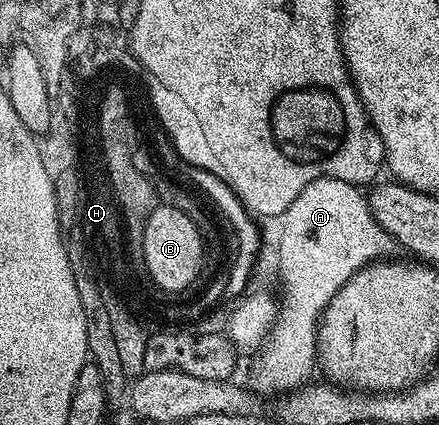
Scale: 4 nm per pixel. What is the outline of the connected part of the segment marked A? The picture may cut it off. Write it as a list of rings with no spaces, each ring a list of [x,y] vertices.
[[[321,177],[308,183],[283,215],[284,240],[281,242],[281,252],[278,256],[280,265],[276,271],[282,279],[284,293],[280,296],[273,327],[263,341],[261,349],[257,350],[255,357],[258,358],[254,361],[254,370],[250,373],[250,381],[248,380],[249,388],[259,395],[284,395],[309,380],[308,375],[317,360],[318,320],[331,301],[332,295],[360,268],[382,256],[395,256],[395,251],[398,251],[397,241],[389,237],[371,215],[367,196],[357,186],[344,183],[335,177]]]

